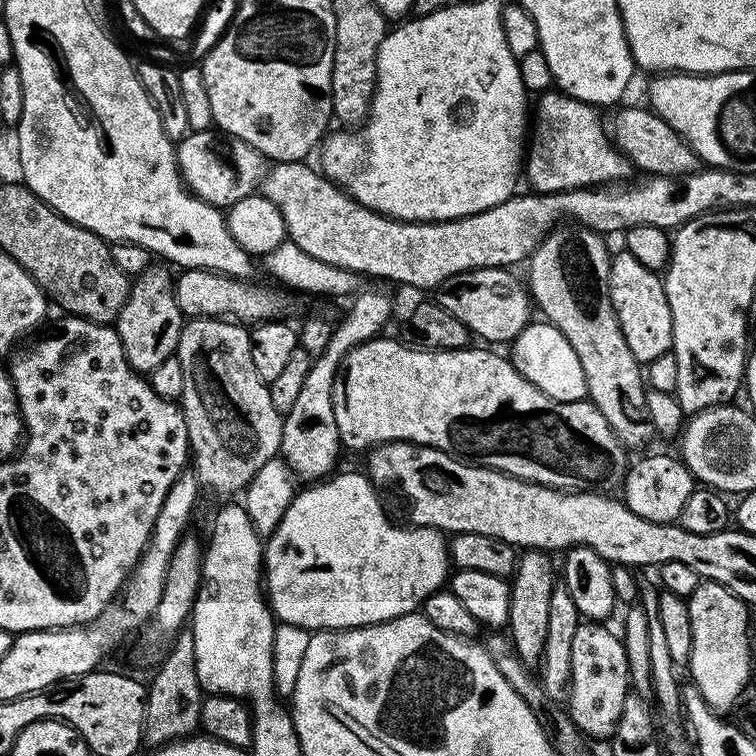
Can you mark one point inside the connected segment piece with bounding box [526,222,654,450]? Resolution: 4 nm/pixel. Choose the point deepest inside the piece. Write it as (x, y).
(568, 272)

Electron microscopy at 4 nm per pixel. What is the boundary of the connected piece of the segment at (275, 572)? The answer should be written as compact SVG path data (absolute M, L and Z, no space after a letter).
M337 471L331 478L325 478L319 482L312 482L307 486L301 487L299 491L297 491L296 497L290 502L286 514L282 514L282 522L278 522L278 526L272 531L272 535L267 537L266 543L263 545L263 579L266 581L267 602L271 605L275 619L281 624L293 624L296 627L302 627L309 630L343 630L346 628L365 628L371 624L385 624L387 620L393 620L399 616L413 615L417 609L424 605L426 598L430 598L430 594L441 591L441 589L445 587L446 581L449 579L450 561L448 559L448 540L446 539L445 533L441 532L438 528L422 528L419 526L403 526L404 528L399 528L398 525L391 524L391 522L388 521L387 514L384 513L383 506L380 505L381 497L378 495L377 489L374 487L372 481L368 479L367 475L365 475L363 471L339 472L340 471Z

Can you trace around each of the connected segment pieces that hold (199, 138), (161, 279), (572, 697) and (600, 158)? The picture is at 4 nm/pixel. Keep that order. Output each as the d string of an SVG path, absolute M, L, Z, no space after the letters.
M219 130L206 132L189 131L183 140L175 145L176 165L188 191L207 204L221 210L232 207L234 202L253 195L264 179L266 161L264 155L254 146L242 142L233 136L226 136Z
M153 264L133 281L127 302L114 323L127 361L132 369L141 374L150 374L166 358L175 355L181 330L186 323L178 308L172 274L167 267L159 266L164 267Z
M582 622L574 633L574 643L570 650L570 690L566 701L566 711L568 717L576 723L577 730L585 737L593 741L607 741L614 734L618 726L618 718L622 716L622 702L630 694L630 681L628 679L628 659L624 649L623 639L616 636L608 629L609 625L604 622Z
M549 90L539 97L534 104L534 127L526 144L526 172L528 168L528 184L533 193L569 192L575 188L591 188L607 186L620 182L630 172L628 159L620 153L620 149L612 143L606 124L600 121L601 109L594 104L575 100L559 90Z

